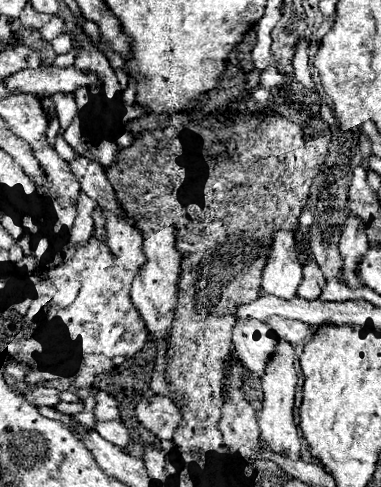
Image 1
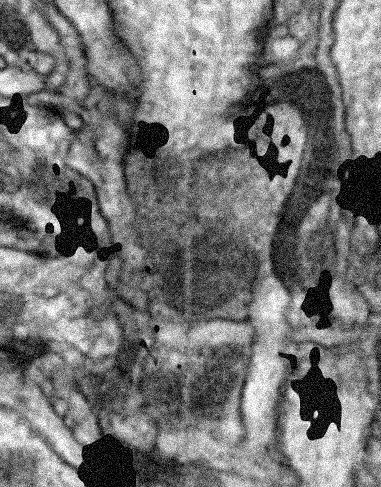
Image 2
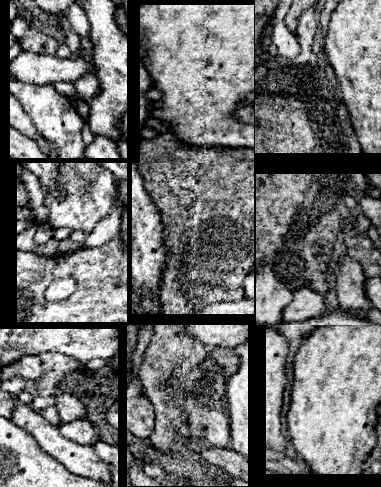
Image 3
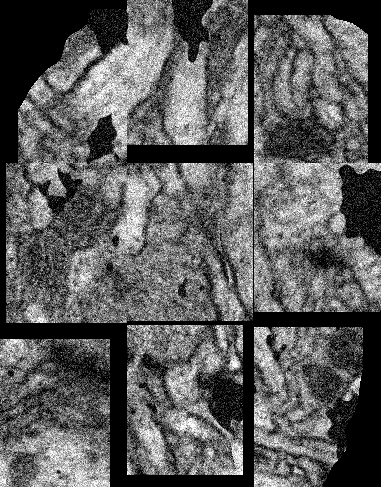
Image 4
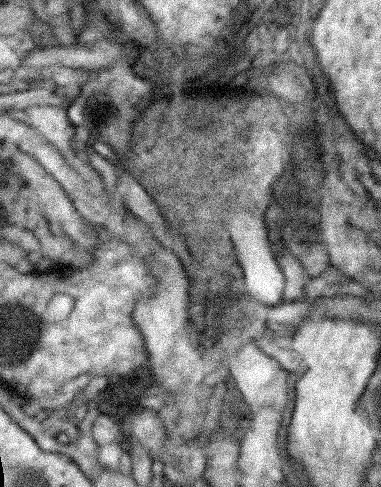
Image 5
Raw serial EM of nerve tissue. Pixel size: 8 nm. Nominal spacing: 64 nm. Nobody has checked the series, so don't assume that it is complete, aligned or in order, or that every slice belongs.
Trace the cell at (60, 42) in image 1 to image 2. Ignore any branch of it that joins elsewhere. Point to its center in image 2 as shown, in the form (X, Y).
(56, 20)

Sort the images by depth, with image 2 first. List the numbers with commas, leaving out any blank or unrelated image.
2, 3, 1, 5, 4

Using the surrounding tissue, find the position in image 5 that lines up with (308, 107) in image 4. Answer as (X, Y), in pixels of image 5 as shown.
(126, 428)

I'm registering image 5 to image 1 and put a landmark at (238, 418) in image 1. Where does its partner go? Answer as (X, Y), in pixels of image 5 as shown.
(220, 433)

